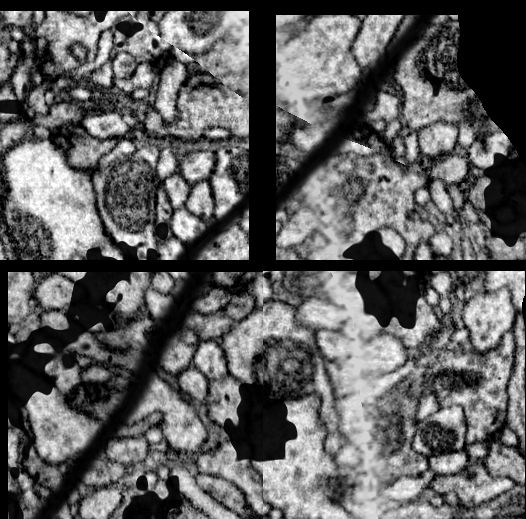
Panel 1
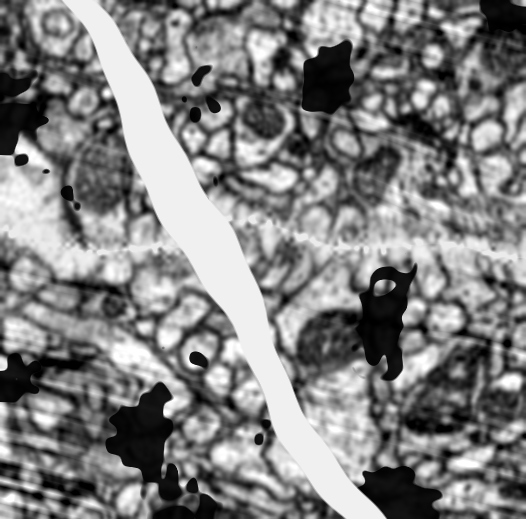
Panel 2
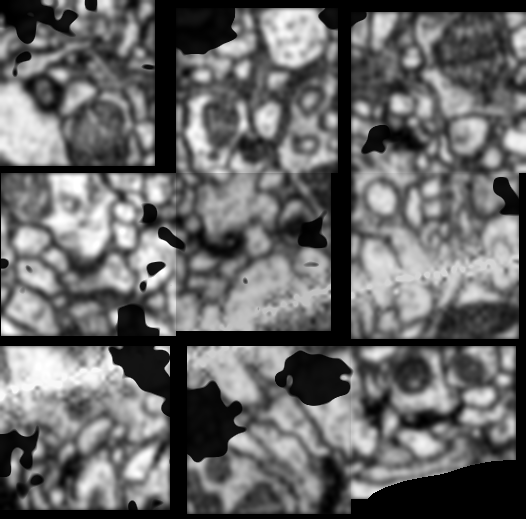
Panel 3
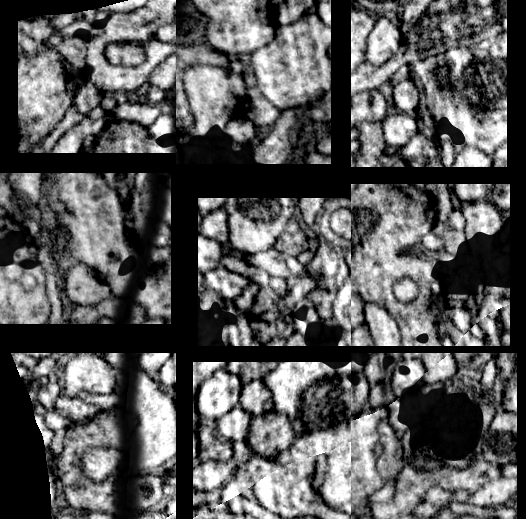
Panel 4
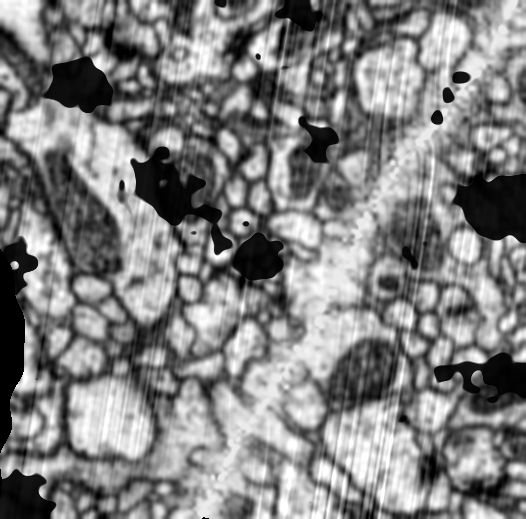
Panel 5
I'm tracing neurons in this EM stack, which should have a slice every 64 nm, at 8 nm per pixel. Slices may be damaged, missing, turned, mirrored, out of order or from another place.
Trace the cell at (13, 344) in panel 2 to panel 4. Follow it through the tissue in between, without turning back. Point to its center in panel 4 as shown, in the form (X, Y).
(86, 373)

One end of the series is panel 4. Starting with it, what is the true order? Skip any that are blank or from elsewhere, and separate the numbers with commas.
4, 2, 1, 3, 5

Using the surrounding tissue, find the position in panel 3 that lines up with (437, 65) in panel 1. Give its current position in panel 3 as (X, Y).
(462, 55)

